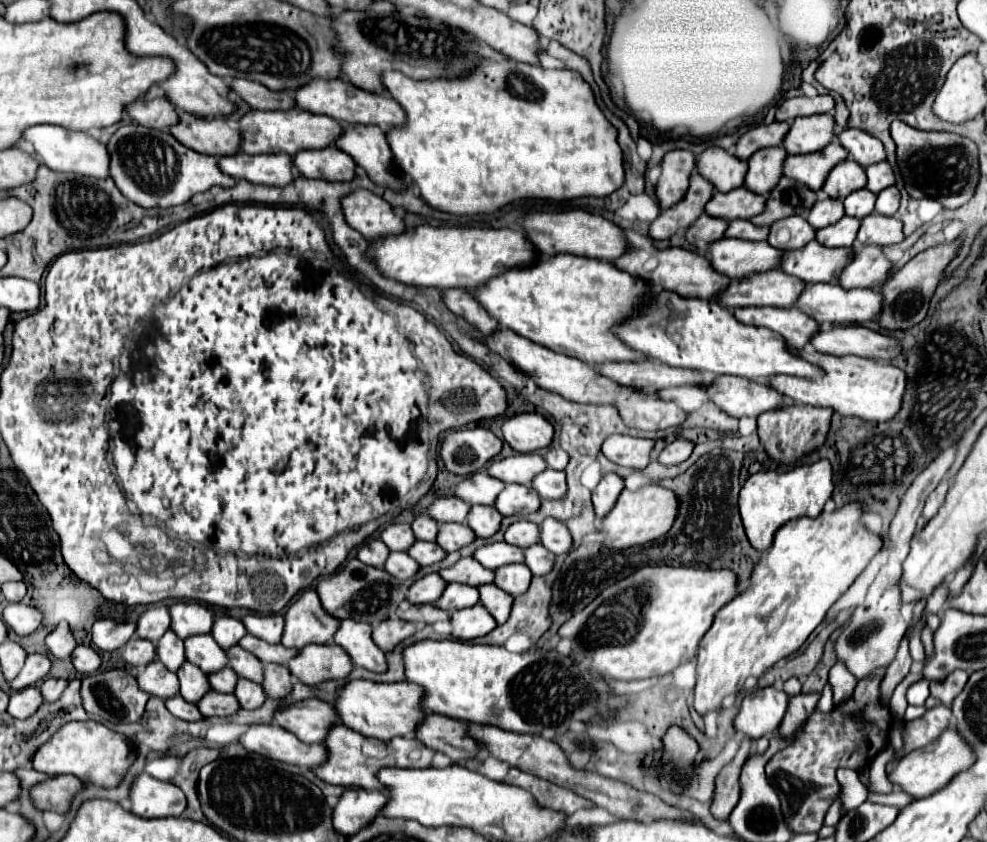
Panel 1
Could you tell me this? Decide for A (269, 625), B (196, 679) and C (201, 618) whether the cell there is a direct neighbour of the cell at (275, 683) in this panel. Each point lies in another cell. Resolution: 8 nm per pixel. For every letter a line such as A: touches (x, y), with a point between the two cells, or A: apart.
A: apart
B: apart
C: apart

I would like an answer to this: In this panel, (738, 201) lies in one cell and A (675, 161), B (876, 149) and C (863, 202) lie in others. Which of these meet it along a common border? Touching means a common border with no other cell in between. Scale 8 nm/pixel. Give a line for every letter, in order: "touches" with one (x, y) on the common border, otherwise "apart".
A: apart
B: apart
C: apart

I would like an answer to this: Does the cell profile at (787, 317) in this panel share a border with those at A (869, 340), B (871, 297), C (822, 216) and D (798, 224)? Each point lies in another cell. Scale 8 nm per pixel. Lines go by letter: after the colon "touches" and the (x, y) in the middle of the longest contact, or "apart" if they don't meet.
A: touches (813, 334)
B: touches (808, 315)
C: apart
D: apart

